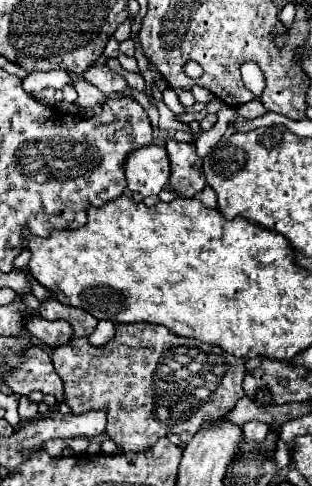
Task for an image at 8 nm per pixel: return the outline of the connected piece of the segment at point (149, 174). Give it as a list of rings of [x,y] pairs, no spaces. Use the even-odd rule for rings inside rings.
[[[145,145],[131,151],[123,165],[127,187],[141,197],[157,195],[169,179],[169,157],[159,145]]]

